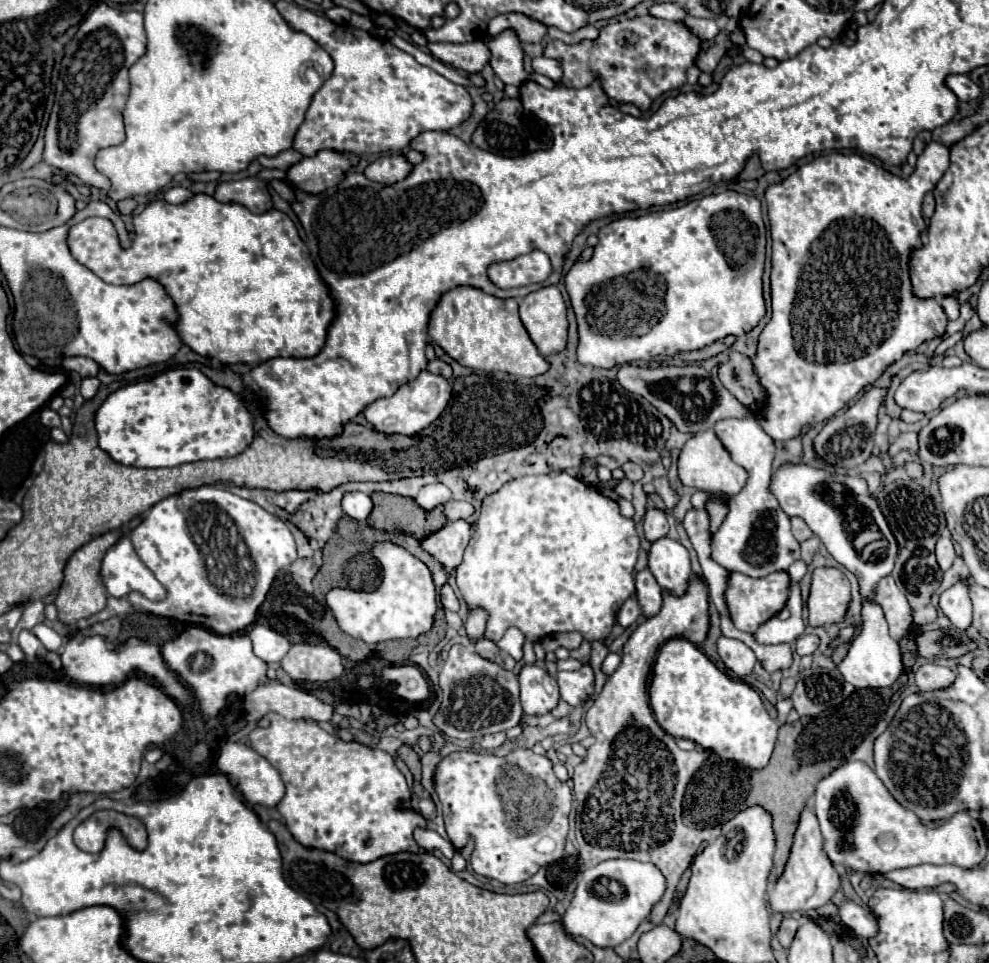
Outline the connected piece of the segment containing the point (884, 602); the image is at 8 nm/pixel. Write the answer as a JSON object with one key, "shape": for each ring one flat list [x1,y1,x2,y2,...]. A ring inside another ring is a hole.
{"shape":[[891,575,881,579,879,595,875,599,879,599,879,605,885,611,891,637,895,641,905,637,905,633,909,633,909,629,913,625,911,623,911,607,907,603,905,595,899,591,899,587,895,587,895,581,891,579]]}

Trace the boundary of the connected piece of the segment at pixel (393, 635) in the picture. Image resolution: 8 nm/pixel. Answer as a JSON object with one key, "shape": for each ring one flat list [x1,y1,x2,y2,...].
{"shape":[[377,543,371,551,383,567,381,587,375,591,331,589,327,605,333,611,341,631,365,643,417,637,431,629,437,611,437,591,425,563,393,543]]}

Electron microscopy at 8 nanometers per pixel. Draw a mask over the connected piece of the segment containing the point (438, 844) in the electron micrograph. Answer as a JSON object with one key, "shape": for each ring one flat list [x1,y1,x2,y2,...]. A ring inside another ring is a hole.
{"shape":[[417,827,415,829,415,841,425,849,425,851,441,851,447,859,451,859,453,857,453,853,455,853,455,847,447,841,447,839,443,839,439,833,435,833,433,829,423,829,423,827]]}

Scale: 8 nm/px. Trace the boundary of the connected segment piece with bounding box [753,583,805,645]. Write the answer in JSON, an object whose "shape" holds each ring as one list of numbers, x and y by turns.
{"shape":[[799,583,791,585,791,595,787,601,787,609,791,611,791,617,787,621,779,621,779,619,769,619,765,621,755,633,755,641,759,645,777,645,777,643,795,643,797,637,803,635,805,631,805,623,801,619,801,609,803,609,803,601,801,601,801,587]]}

